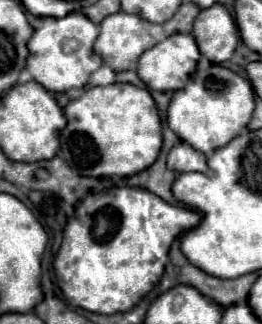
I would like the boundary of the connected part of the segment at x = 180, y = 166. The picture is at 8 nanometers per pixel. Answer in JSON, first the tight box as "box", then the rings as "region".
{"box":[168,141,206,173],"region":[[[180,141],[170,149],[168,155],[168,169],[182,173],[182,171],[200,171],[206,173],[206,155],[196,151],[186,141]]]}

